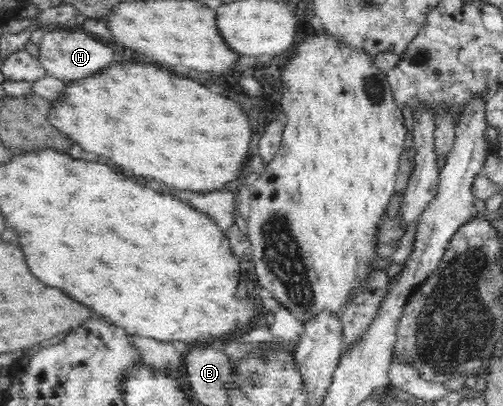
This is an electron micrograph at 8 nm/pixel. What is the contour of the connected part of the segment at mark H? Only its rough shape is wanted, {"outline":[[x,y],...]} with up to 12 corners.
{"outline":[[45,30],[38,59],[65,83],[118,63],[114,47],[84,31]]}

